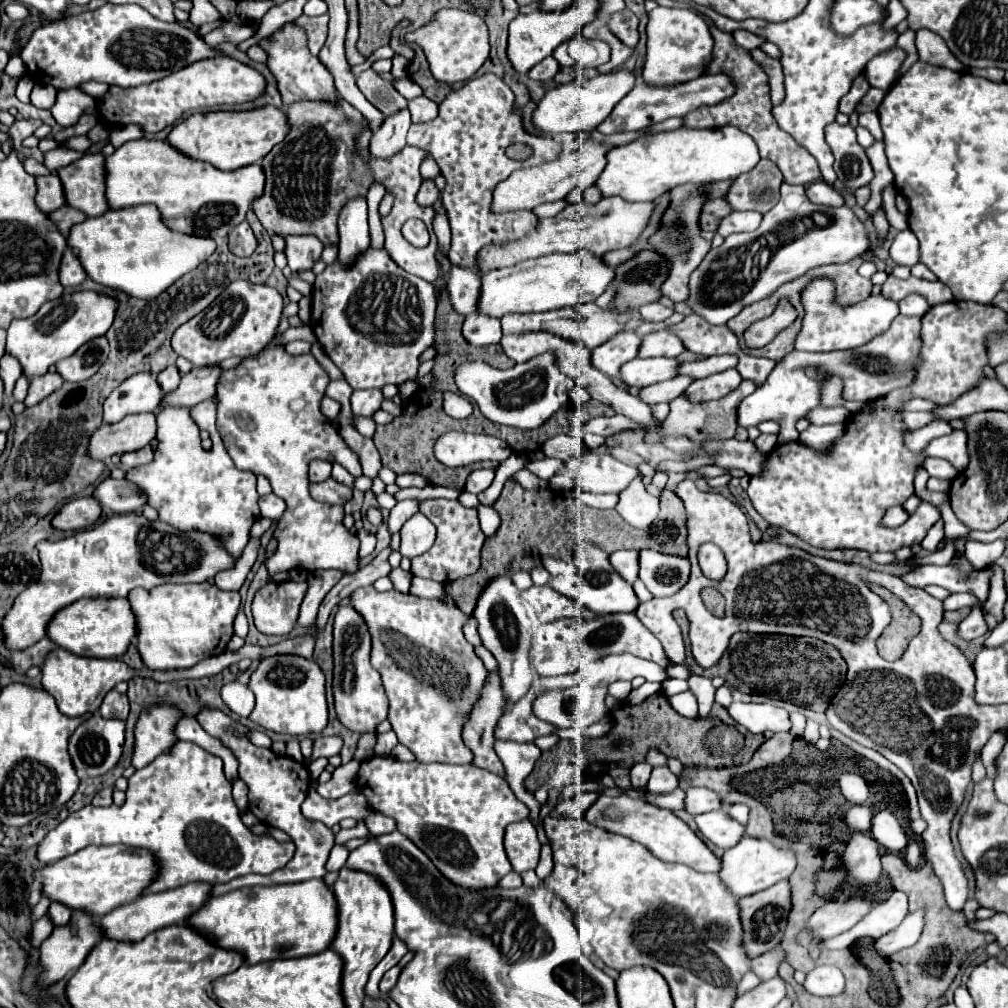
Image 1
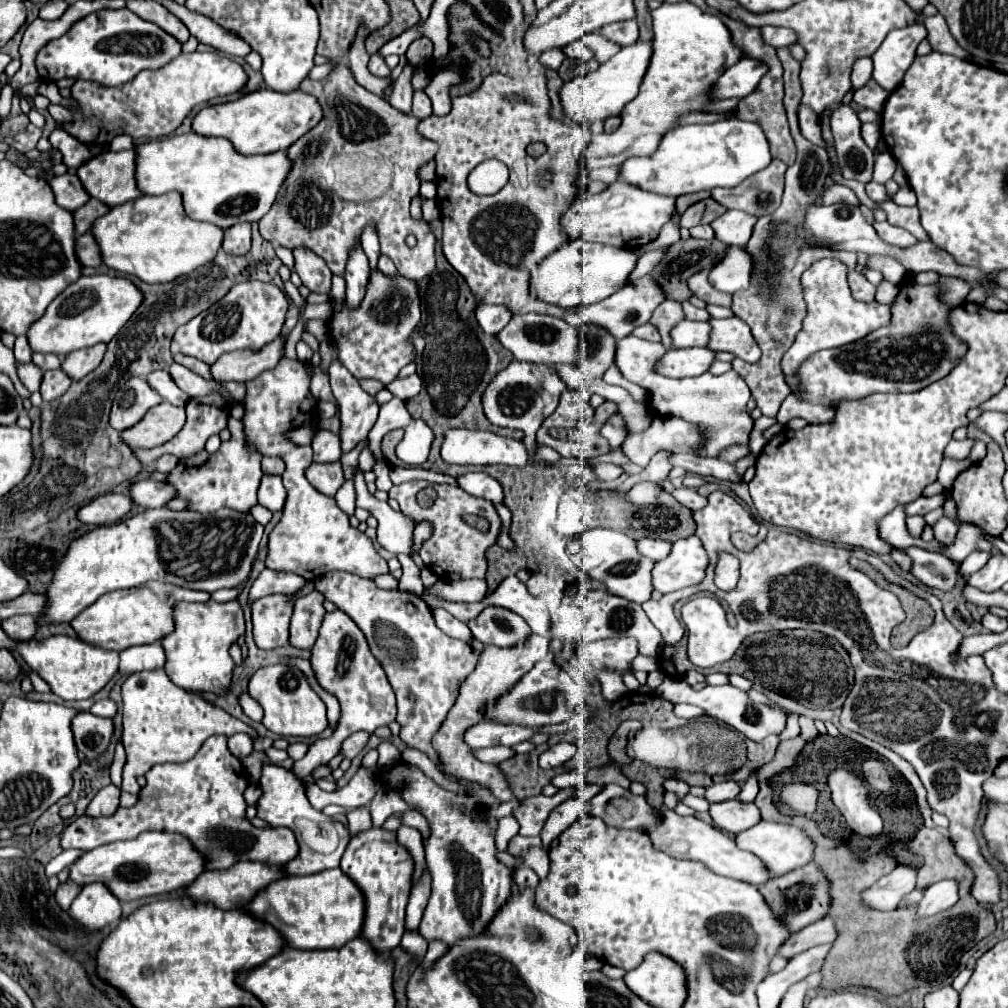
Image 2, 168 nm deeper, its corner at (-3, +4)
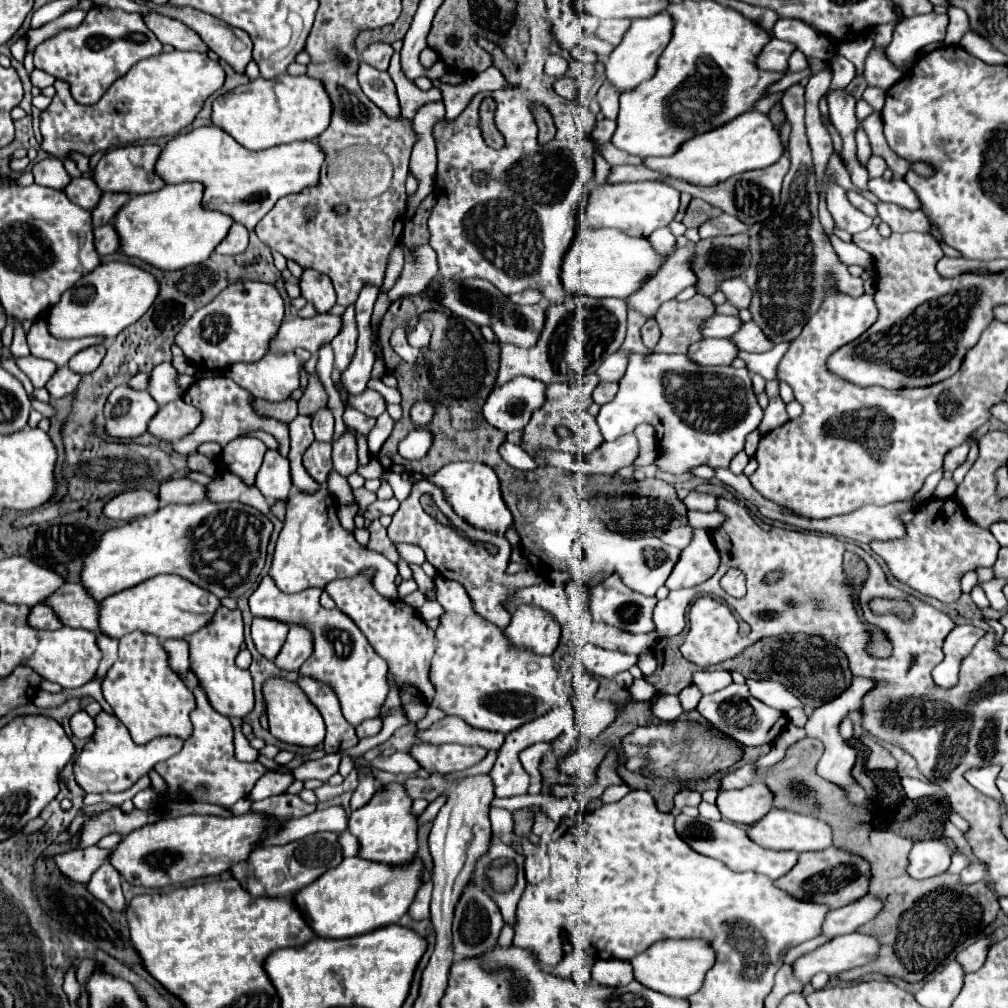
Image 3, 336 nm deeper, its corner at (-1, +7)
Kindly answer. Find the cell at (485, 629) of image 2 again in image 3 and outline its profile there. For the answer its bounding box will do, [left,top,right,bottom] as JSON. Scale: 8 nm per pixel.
[418,601,443,620]

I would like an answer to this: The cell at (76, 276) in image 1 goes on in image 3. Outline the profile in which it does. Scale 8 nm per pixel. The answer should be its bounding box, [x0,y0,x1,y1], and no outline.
[95,224,121,256]

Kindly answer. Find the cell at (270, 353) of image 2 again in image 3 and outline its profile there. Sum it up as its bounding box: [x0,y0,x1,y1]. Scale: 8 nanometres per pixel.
[271,314,341,354]

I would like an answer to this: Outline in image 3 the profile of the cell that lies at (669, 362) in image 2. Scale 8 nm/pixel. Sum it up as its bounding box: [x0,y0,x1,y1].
[689,338,737,366]

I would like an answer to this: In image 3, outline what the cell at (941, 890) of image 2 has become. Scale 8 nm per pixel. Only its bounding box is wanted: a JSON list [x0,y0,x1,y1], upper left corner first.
[961,860,987,884]

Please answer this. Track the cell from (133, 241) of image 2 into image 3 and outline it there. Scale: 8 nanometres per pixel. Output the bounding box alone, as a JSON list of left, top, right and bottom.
[113,182,233,270]

